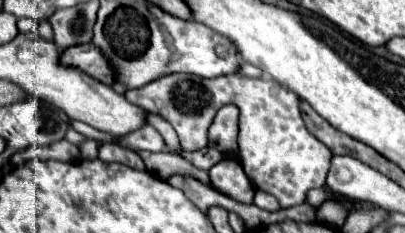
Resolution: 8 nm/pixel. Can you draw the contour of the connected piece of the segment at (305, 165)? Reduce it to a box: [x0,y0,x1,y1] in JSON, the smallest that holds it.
[126,73,332,207]

